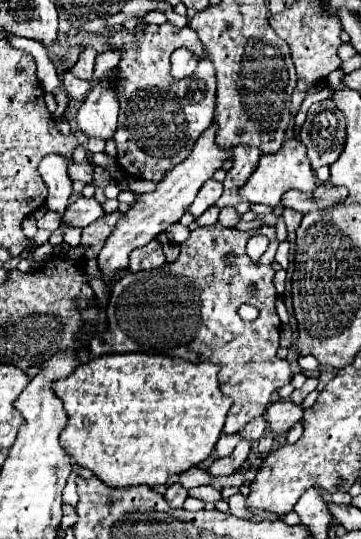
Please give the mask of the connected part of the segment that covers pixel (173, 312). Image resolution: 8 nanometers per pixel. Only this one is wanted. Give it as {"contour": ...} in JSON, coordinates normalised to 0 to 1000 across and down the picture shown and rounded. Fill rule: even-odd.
{"contour":[[[615,416],[543,423],[526,442],[499,453],[499,475],[482,486],[432,501],[360,505],[310,531],[294,568],[299,612],[249,635],[249,657],[410,653],[499,660],[521,672],[604,675],[615,727],[648,742],[620,801],[659,801],[681,783],[737,764],[759,724],[809,705],[798,668],[765,660],[781,609],[759,568],[765,534],[753,527],[765,460],[765,423],[742,416],[687,430],[620,423]],[[709,434],[731,434],[748,445],[742,464],[715,486],[681,471],[681,449]],[[632,471],[648,475],[643,490],[620,486]],[[670,564],[715,571],[720,583],[704,597],[681,597],[659,586]]]}

